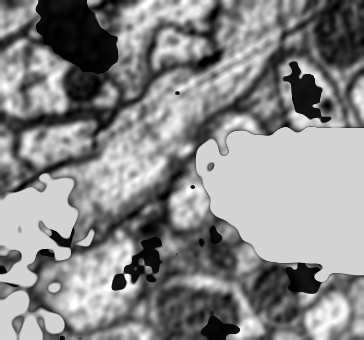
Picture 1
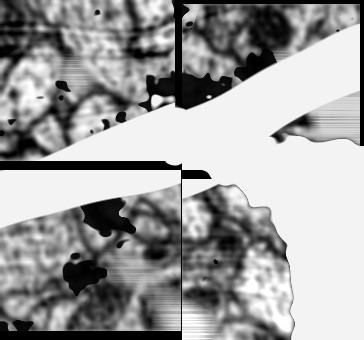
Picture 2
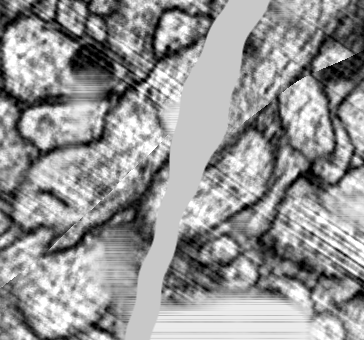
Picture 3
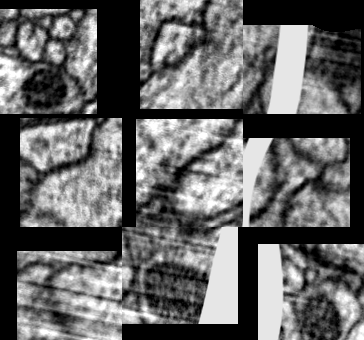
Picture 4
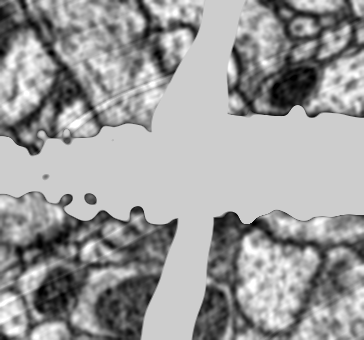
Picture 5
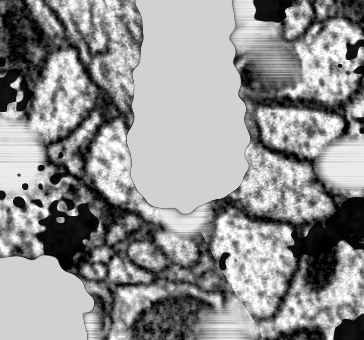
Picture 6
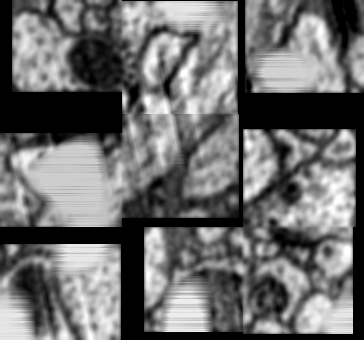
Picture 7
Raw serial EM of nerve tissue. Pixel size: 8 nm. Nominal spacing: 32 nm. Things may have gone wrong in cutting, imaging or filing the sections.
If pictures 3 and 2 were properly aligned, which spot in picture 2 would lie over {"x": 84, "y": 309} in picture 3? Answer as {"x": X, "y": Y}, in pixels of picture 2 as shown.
{"x": 259, "y": 304}

